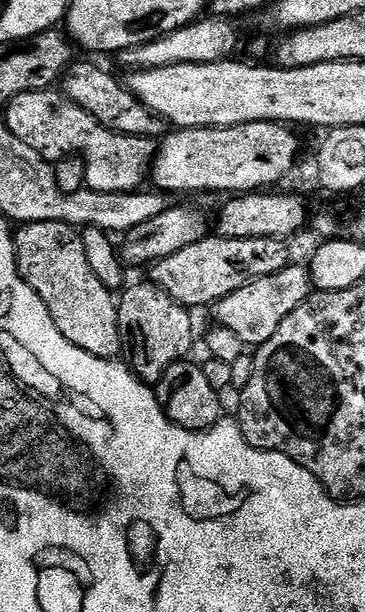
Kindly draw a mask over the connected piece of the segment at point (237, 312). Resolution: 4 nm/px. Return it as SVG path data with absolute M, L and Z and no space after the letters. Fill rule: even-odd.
M297 262L290 263L288 268L279 270L267 278L253 280L247 286L227 294L223 299L212 305L214 321L217 324L227 326L227 330L239 334L247 346L260 346L279 330L283 318L291 314L304 300L311 295L311 281L308 267L297 265Z

